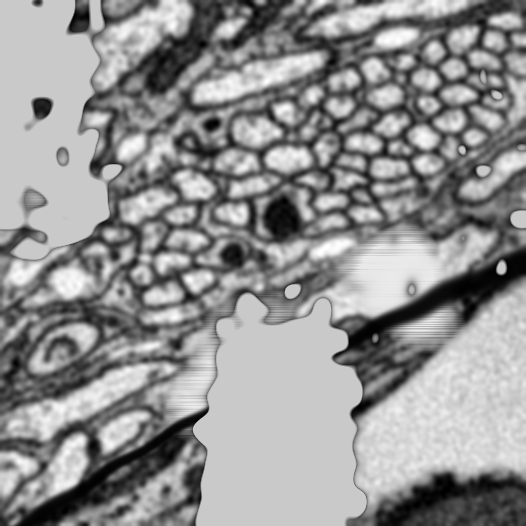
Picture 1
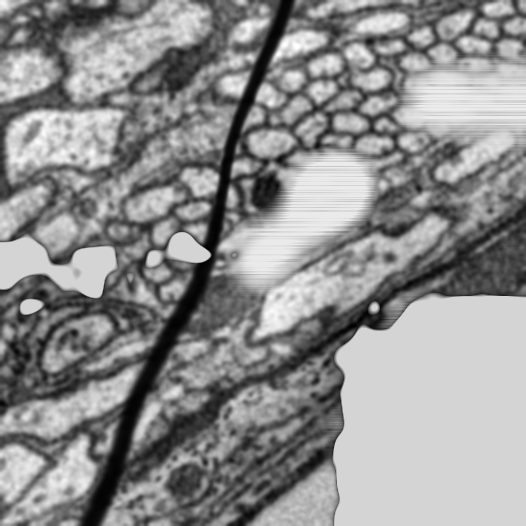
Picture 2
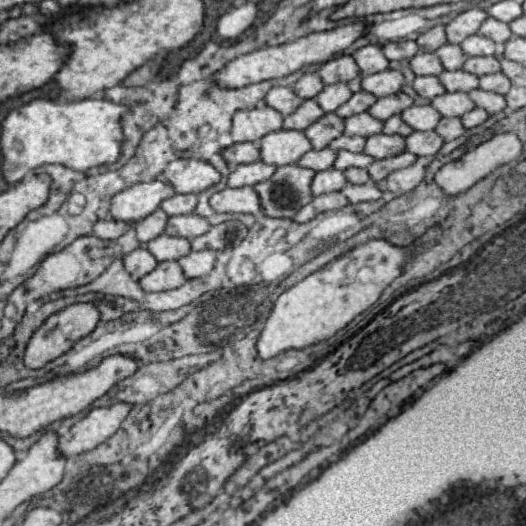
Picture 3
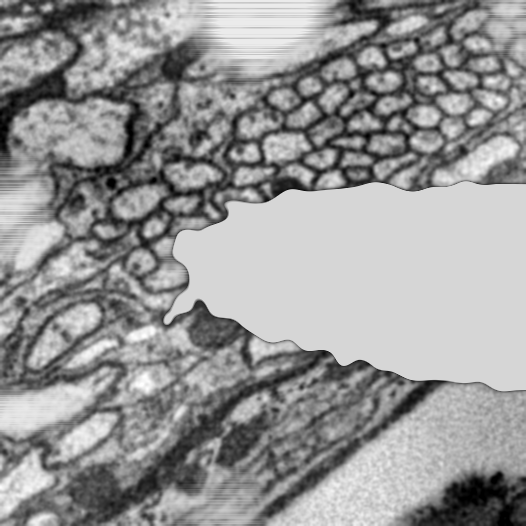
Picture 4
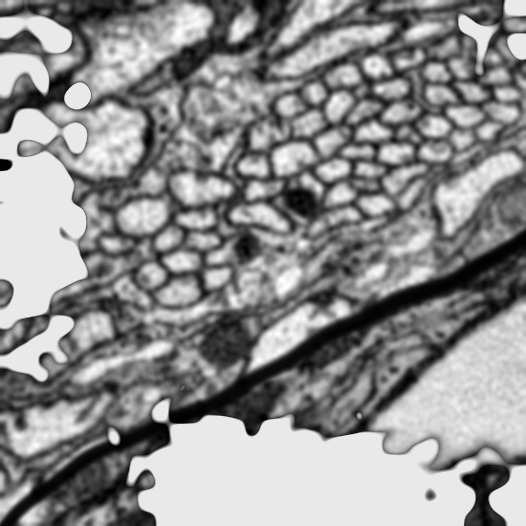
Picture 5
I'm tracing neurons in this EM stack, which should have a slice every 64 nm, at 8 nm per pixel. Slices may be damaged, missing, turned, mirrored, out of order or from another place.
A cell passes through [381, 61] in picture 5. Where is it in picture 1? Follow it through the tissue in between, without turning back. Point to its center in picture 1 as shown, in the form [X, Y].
[374, 70]

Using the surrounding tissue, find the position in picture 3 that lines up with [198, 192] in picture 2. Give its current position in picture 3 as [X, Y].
[184, 186]

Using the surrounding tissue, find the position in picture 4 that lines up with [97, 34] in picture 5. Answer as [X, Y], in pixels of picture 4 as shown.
[94, 29]

